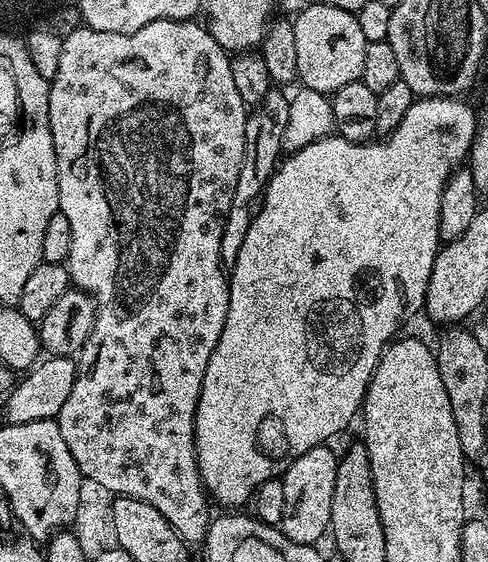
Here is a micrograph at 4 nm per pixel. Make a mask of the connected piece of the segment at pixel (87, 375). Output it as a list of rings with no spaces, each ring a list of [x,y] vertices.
[[[196,19],[191,20],[156,20],[155,22],[147,22],[147,26],[143,26],[143,30],[135,30],[131,34],[107,34],[103,30],[95,30],[94,28],[86,28],[80,26],[71,31],[63,38],[62,53],[59,57],[59,70],[56,71],[55,76],[49,81],[49,129],[51,130],[51,138],[55,146],[55,162],[57,163],[57,185],[59,186],[59,211],[67,218],[67,222],[71,222],[71,250],[69,251],[69,259],[67,267],[69,269],[69,279],[80,291],[93,299],[93,304],[97,308],[97,317],[93,323],[91,334],[87,338],[87,342],[81,347],[79,355],[76,357],[77,377],[74,380],[74,386],[71,389],[71,394],[67,397],[67,402],[64,402],[63,408],[59,410],[55,417],[57,425],[59,426],[59,434],[63,434],[63,442],[67,442],[67,450],[71,450],[71,458],[75,458],[75,462],[79,466],[82,477],[86,481],[94,480],[101,488],[106,488],[107,491],[113,492],[114,497],[130,496],[136,500],[147,502],[151,506],[155,506],[155,510],[159,510],[159,514],[163,514],[163,518],[167,518],[167,522],[171,522],[171,526],[177,533],[179,533],[186,544],[190,546],[200,545],[205,539],[205,534],[209,530],[209,521],[211,519],[210,513],[205,513],[205,500],[207,501],[207,493],[205,491],[205,484],[201,480],[199,474],[199,466],[197,465],[197,447],[195,446],[195,438],[193,431],[195,430],[195,414],[197,413],[197,403],[199,402],[199,394],[203,386],[203,378],[207,374],[207,362],[211,358],[211,354],[215,350],[215,346],[219,342],[219,334],[223,334],[223,326],[227,322],[227,310],[229,309],[229,277],[227,275],[226,265],[221,263],[221,255],[219,254],[219,242],[223,239],[223,226],[227,214],[233,205],[233,195],[235,194],[235,182],[239,182],[239,170],[243,166],[243,150],[245,149],[245,117],[247,115],[247,105],[243,98],[239,96],[238,87],[235,86],[232,78],[232,66],[230,64],[230,53],[224,52],[219,46],[219,42],[215,42],[215,38],[211,35],[208,27],[204,23],[198,22]]]

